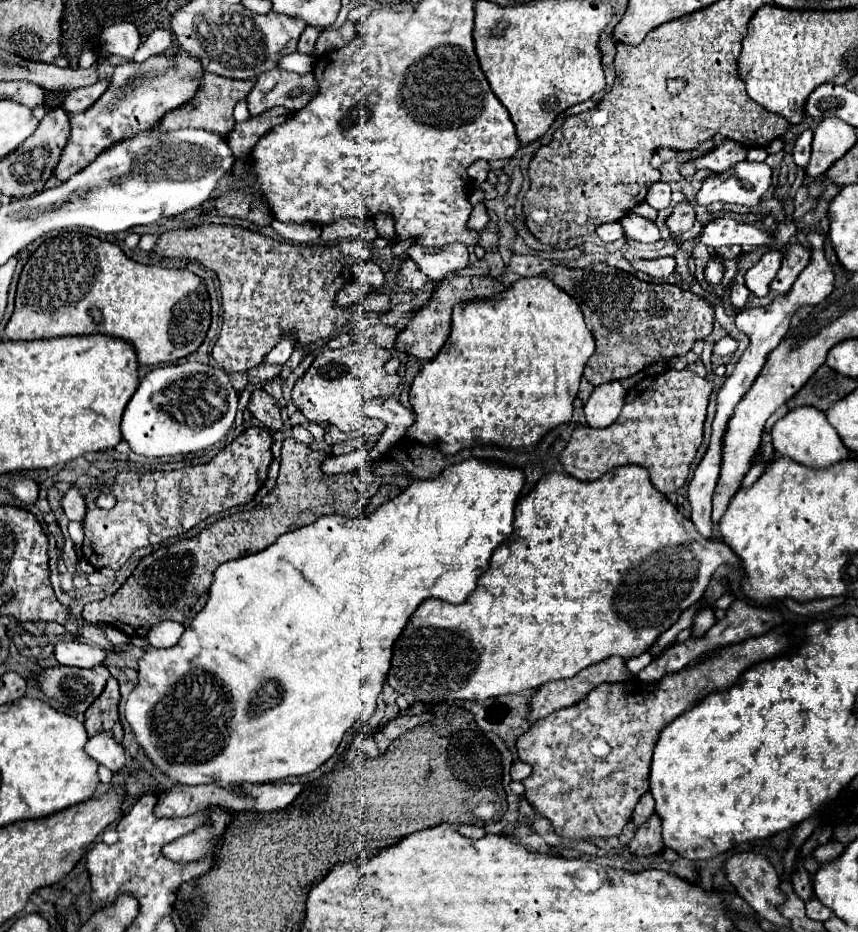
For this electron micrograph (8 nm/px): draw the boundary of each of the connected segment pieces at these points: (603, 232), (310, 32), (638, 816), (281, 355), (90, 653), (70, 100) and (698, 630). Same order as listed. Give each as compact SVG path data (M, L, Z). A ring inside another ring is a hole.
M612 223L612 225L598 225L596 227L596 233L604 239L604 241L616 241L616 239L622 239L622 227L620 223ZM618 225L618 229L616 229Z
M306 27L306 31L300 35L300 41L298 41L298 53L306 53L306 55L314 55L314 45L316 45L316 39L320 35L320 29L316 27Z
M644 793L634 809L634 815L632 815L632 823L634 825L642 825L648 821L648 817L654 813L654 799L650 793Z
M284 337L266 357L264 357L264 365L284 365L288 361L288 357L294 351L294 343L290 337Z
M58 641L54 655L60 665L68 667L96 667L106 661L110 651L80 641Z
M98 79L96 83L88 85L88 87L80 87L80 89L72 89L72 91L62 91L64 99L62 105L66 111L86 111L102 93L106 91L106 81Z
M708 607L700 609L698 615L694 617L694 623L692 623L692 627L694 627L692 635L694 635L694 637L696 637L696 635L704 635L704 631L708 631L708 627L712 627L712 623L716 623L714 613L712 613Z

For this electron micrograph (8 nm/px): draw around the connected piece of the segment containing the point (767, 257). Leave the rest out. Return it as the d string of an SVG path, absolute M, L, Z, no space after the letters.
M770 249L768 253L762 255L762 259L746 271L744 275L744 281L746 281L746 287L758 297L762 299L766 293L768 293L768 285L770 281L776 277L778 269L780 269L780 261L782 261L782 251L778 249Z

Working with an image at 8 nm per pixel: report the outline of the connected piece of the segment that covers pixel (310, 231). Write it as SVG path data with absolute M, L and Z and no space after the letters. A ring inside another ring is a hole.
M272 221L272 229L284 237L290 243L316 243L320 239L322 227L316 223L302 223L302 225L292 225L292 223L280 223Z

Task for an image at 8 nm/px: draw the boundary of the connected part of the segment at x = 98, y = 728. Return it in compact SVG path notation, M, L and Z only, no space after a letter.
M114 677L108 679L102 695L88 707L86 715L86 731L90 737L110 731L118 743L122 741L122 725L118 719L118 701L120 701L120 691L118 691L118 681Z

